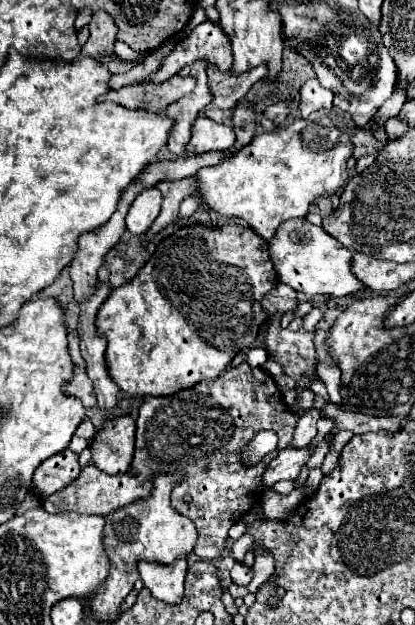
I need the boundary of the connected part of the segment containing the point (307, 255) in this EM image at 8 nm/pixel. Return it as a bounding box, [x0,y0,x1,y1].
[270,219,362,297]

